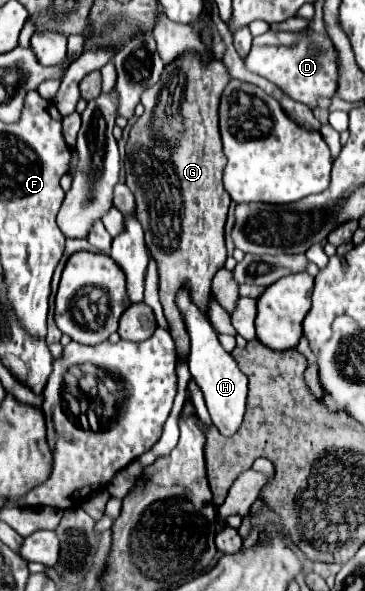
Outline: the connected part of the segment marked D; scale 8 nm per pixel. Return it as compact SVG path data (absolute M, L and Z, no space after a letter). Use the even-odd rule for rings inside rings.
M308 28L308 36L302 32L274 32L268 30L266 34L254 38L252 50L246 56L246 68L254 74L268 78L276 84L286 96L296 102L306 104L310 110L316 108L318 98L332 98L338 90L340 78L340 64L338 64L338 50L334 48L332 40L326 34L318 34Z

